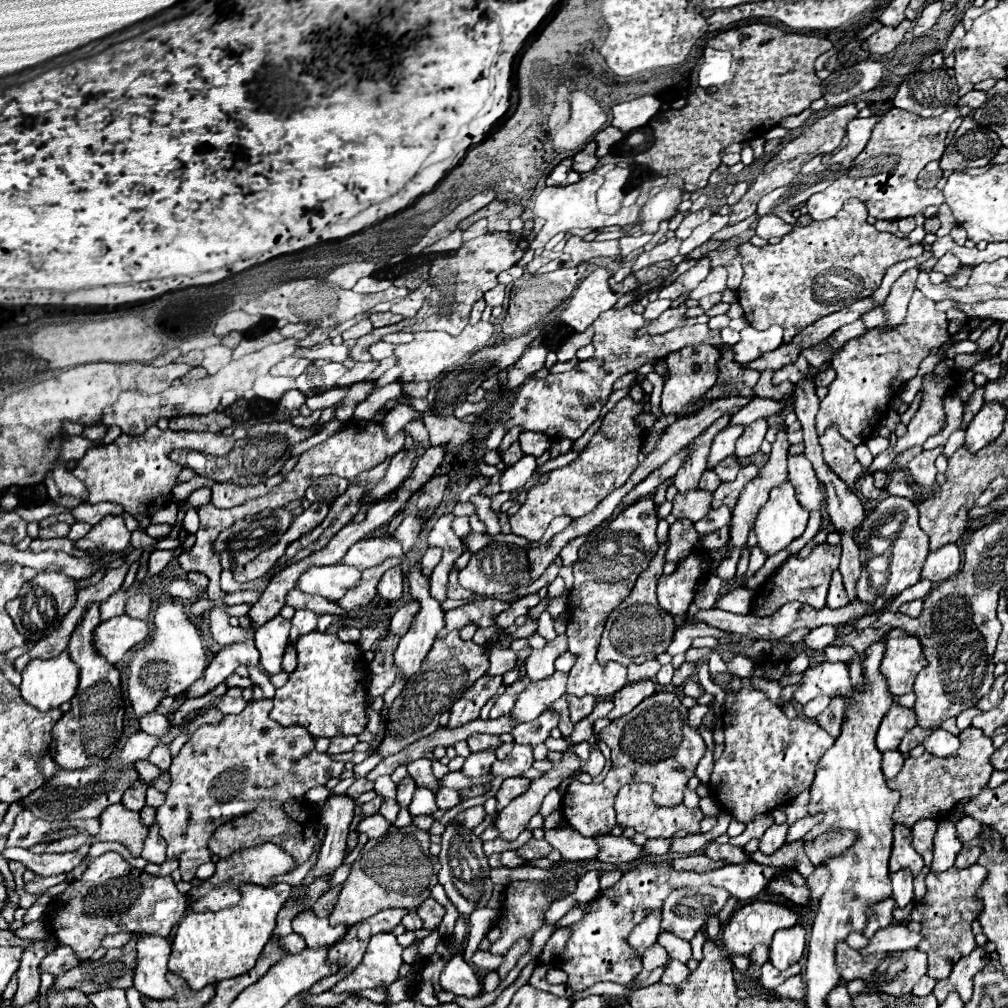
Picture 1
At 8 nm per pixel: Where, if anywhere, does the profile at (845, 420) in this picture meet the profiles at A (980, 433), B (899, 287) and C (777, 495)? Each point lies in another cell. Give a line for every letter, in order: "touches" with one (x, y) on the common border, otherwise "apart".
A: apart
B: touches (905, 313)
C: apart

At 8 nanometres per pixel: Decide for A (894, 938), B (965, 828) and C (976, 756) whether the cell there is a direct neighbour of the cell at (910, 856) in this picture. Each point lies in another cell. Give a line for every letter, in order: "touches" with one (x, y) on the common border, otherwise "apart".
A: apart
B: apart
C: touches (902, 825)

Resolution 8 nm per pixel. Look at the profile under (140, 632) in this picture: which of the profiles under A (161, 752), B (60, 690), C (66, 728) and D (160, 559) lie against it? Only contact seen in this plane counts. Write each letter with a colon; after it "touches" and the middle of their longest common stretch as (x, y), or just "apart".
A: apart
B: apart
C: touches (96, 649)
D: apart

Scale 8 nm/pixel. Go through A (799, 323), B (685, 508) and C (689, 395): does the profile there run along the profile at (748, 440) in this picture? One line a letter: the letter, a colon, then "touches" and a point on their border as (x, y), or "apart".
A: apart
B: apart
C: apart

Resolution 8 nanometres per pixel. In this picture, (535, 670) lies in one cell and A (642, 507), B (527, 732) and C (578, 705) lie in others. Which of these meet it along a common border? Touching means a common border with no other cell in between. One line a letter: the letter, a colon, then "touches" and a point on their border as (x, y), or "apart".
A: touches (567, 640)
B: apart
C: apart

